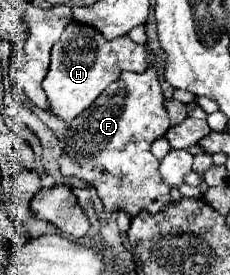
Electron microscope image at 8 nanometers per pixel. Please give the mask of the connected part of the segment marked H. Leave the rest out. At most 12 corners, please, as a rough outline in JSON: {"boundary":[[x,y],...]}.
{"boundary":[[71,22],[43,80],[51,112],[73,120],[145,46]]}

